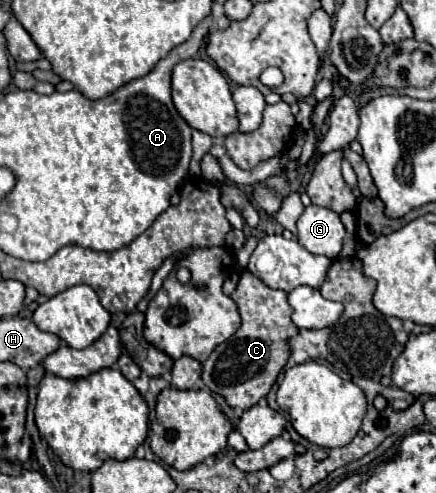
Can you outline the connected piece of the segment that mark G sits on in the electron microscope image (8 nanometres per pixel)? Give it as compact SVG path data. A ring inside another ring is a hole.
M309 205L297 221L297 241L315 255L337 259L347 231L337 213Z

